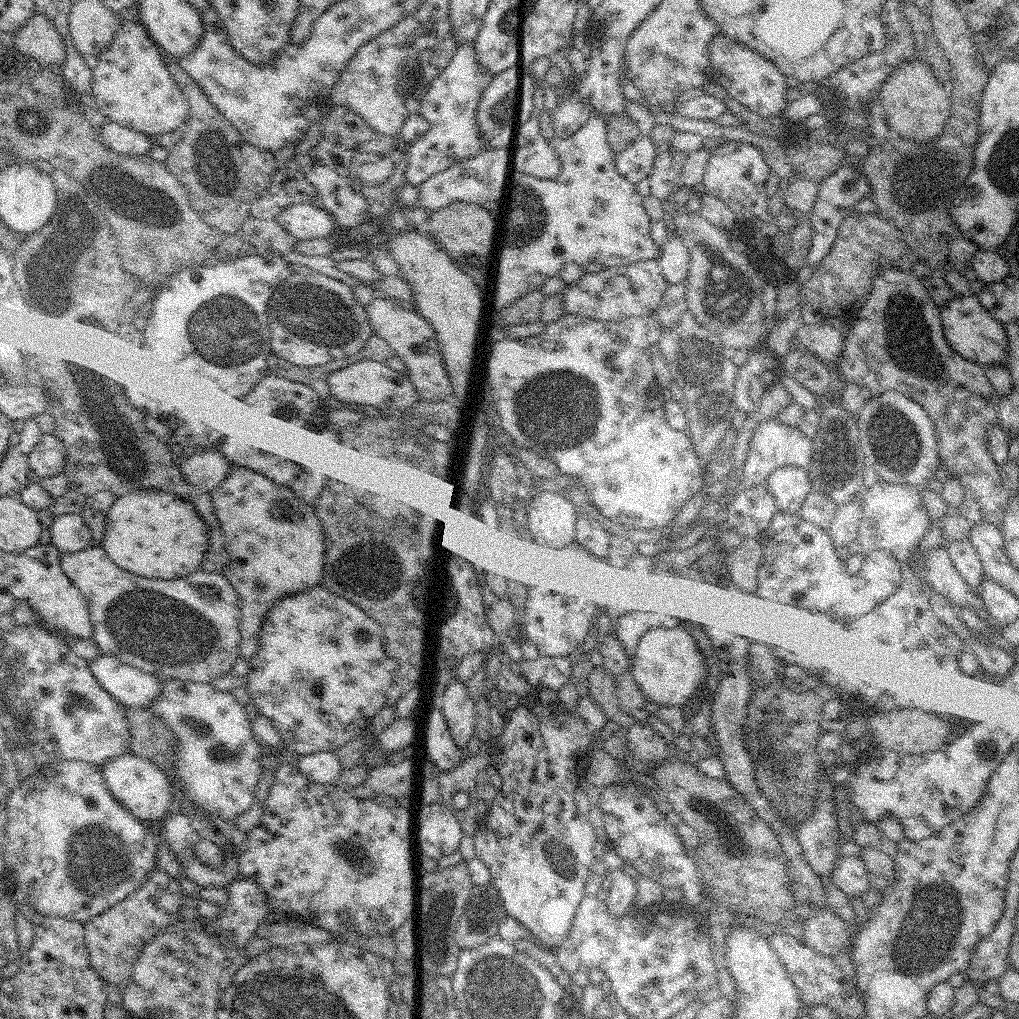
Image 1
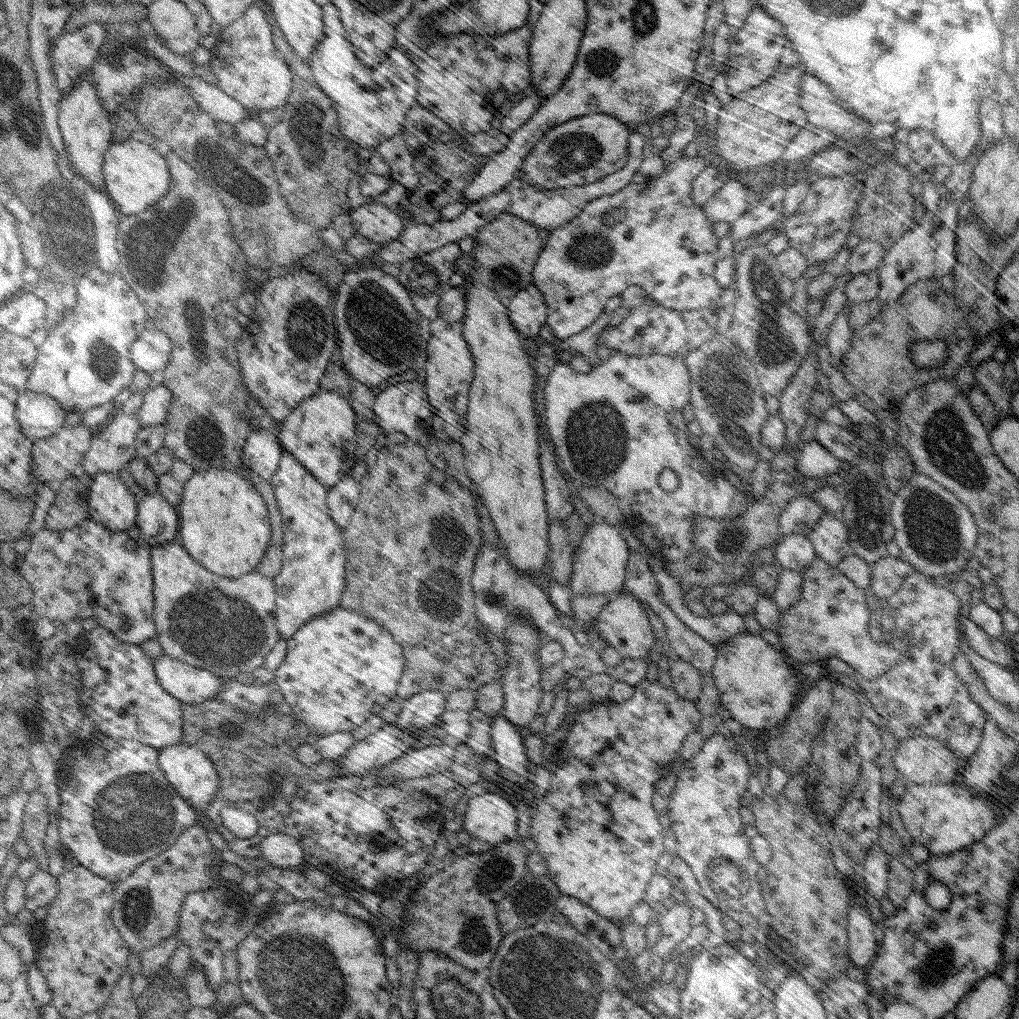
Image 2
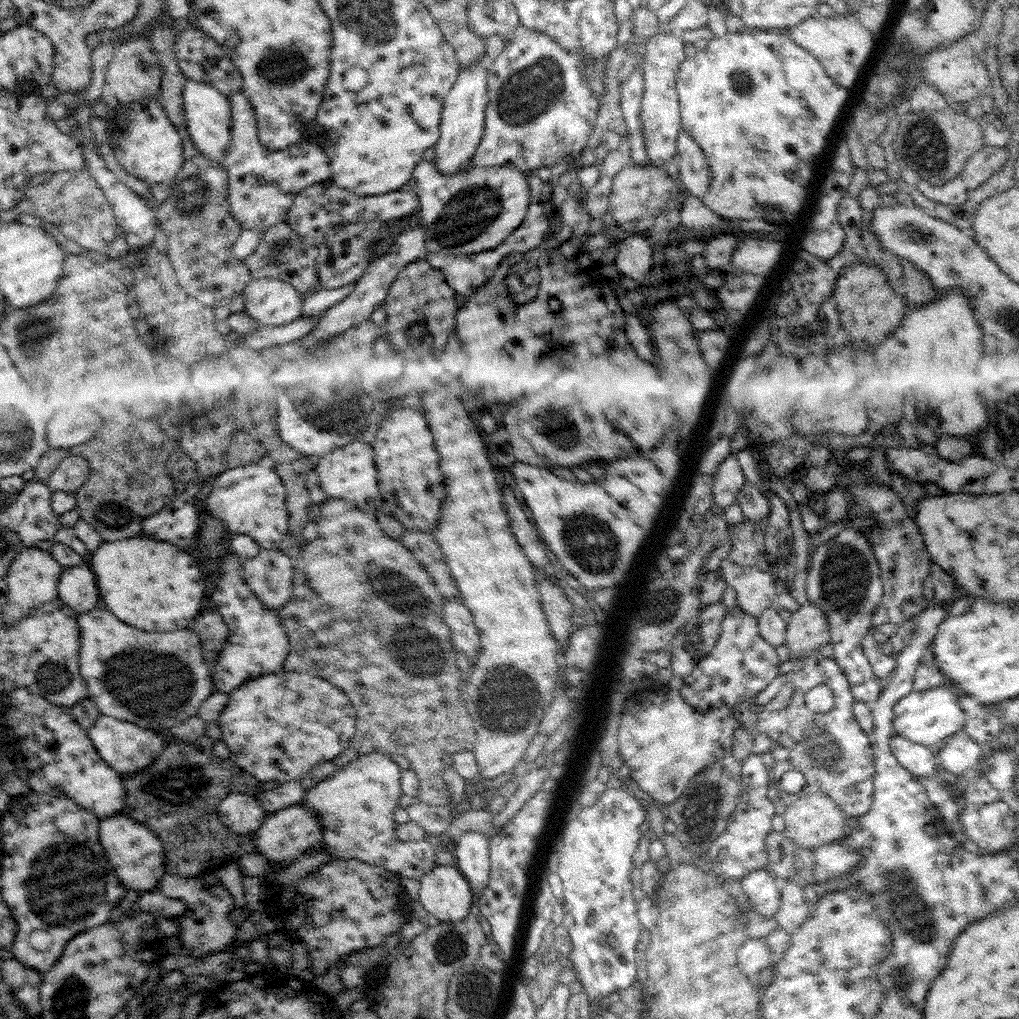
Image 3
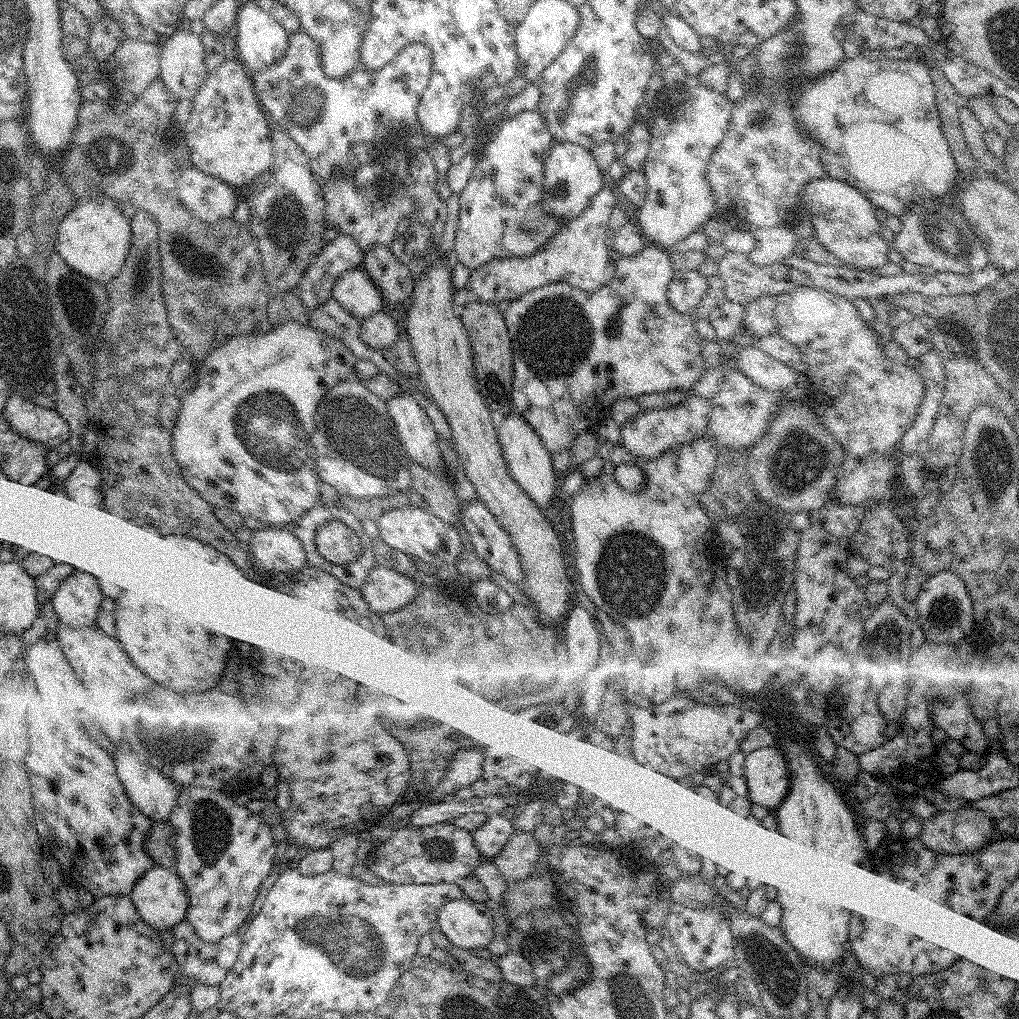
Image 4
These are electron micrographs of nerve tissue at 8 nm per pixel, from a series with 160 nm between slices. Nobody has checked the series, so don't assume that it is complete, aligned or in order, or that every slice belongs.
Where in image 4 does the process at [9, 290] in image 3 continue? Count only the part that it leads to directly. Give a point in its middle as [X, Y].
[95, 238]

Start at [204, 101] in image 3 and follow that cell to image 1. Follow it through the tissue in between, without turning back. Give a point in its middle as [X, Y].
[174, 25]

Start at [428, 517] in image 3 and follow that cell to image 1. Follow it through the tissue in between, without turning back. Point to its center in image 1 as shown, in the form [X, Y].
[404, 328]

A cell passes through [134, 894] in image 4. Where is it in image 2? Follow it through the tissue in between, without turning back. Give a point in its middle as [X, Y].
[187, 767]

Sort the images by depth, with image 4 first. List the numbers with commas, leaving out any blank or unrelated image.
4, 1, 2, 3

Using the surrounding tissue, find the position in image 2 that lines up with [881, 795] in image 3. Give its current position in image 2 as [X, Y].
[980, 751]

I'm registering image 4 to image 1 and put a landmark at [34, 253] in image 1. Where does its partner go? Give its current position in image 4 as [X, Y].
[98, 310]

